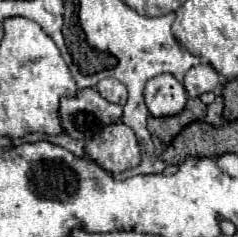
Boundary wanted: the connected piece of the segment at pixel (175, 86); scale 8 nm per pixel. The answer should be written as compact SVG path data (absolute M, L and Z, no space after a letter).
M159 74L145 86L145 104L153 116L175 116L185 108L187 92L175 76Z

